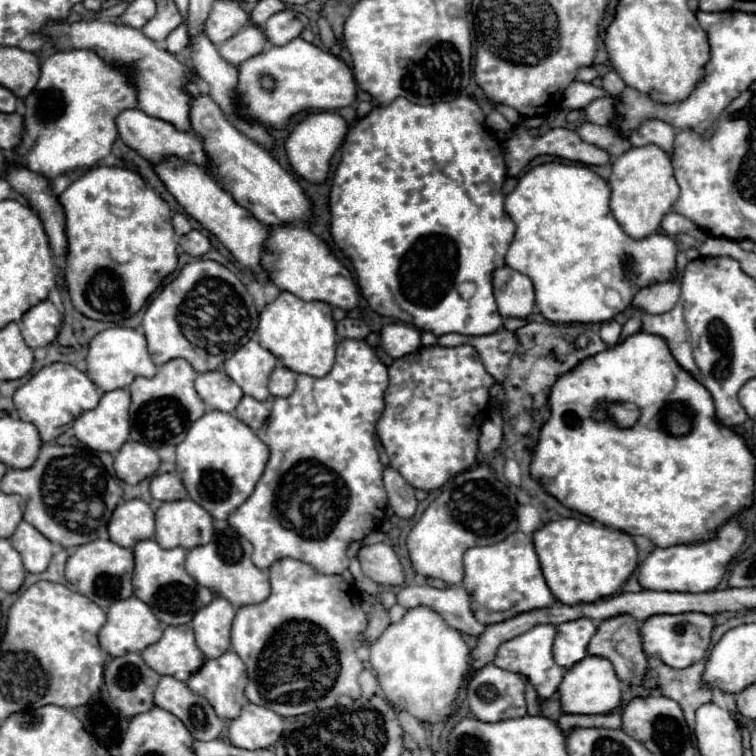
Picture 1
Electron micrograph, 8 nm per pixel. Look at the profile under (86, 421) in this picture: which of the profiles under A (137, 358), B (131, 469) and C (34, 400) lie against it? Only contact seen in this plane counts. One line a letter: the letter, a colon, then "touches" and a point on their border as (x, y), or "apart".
A: touches (115, 388)
B: touches (121, 445)
C: touches (86, 411)

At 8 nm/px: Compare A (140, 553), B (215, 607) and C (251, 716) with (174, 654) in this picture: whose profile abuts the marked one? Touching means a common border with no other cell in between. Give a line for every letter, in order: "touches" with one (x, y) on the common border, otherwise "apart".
A: touches (177, 625)
B: touches (196, 642)
C: apart

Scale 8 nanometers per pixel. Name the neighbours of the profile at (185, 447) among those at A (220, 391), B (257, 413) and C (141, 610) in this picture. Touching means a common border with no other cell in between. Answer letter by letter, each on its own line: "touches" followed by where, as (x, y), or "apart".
A: touches (220, 410)
B: touches (243, 422)
C: apart

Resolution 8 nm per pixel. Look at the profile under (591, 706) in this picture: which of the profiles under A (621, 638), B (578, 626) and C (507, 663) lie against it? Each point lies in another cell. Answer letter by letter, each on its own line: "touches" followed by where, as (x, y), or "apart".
A: touches (612, 663)
B: touches (576, 662)
C: touches (562, 680)

